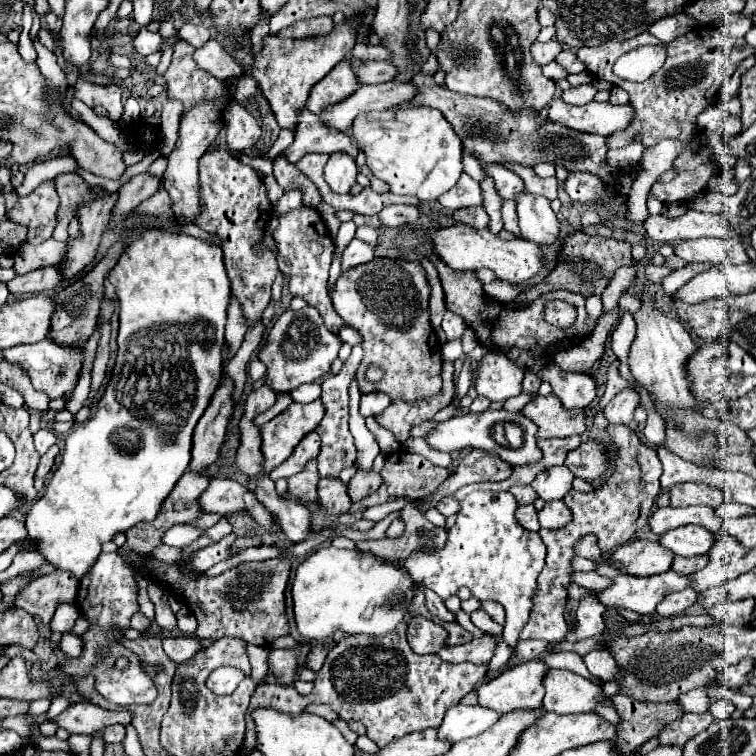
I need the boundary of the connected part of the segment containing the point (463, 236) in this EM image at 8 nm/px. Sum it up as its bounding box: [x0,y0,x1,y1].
[399,226,545,284]

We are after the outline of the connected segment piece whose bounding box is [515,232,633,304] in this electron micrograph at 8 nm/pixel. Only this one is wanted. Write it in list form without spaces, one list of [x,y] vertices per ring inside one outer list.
[[[575,232],[573,236],[567,236],[565,246],[563,246],[563,250],[559,254],[559,264],[551,272],[551,276],[547,280],[543,280],[541,284],[533,286],[531,290],[527,290],[515,302],[517,304],[527,304],[527,302],[539,298],[545,292],[559,290],[559,288],[579,292],[585,298],[593,296],[593,294],[601,294],[605,290],[605,286],[607,286],[605,282],[615,274],[615,270],[625,266],[625,264],[631,264],[631,262],[633,262],[633,256],[631,256],[631,244],[629,242],[603,238],[603,236],[589,236],[585,232]]]

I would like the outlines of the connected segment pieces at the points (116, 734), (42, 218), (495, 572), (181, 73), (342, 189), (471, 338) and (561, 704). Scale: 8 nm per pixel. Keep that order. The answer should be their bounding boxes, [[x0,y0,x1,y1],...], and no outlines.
[[95,724,125,744],[7,180,59,244],[403,492,545,660],[163,40,227,112],[325,152,357,194],[461,327,478,354],[543,670,613,714]]

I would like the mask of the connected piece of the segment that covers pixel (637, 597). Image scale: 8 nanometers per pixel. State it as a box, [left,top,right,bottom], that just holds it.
[599,570,691,614]

